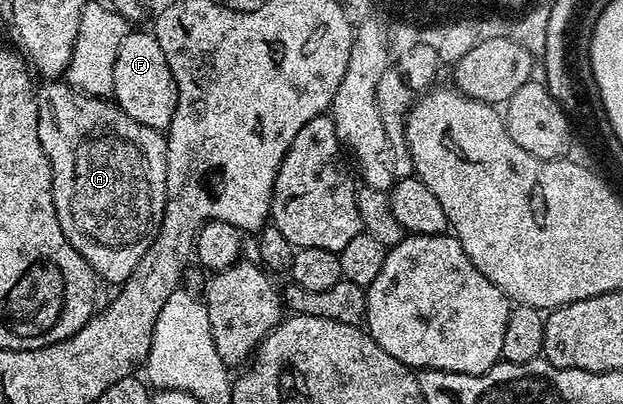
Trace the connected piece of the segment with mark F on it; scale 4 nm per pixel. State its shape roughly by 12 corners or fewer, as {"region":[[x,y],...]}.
{"region":[[130,30],[115,57],[115,103],[161,132],[177,86],[153,33]]}

